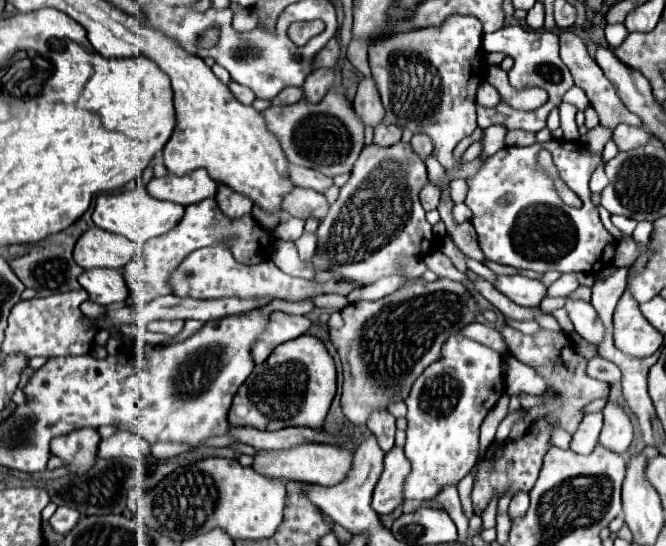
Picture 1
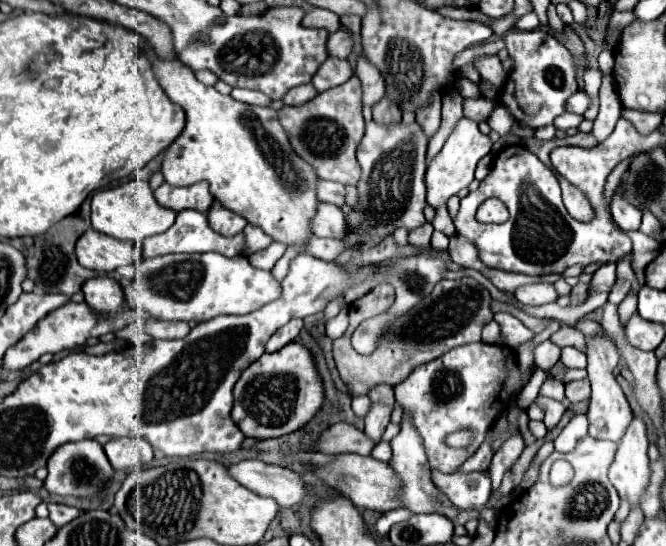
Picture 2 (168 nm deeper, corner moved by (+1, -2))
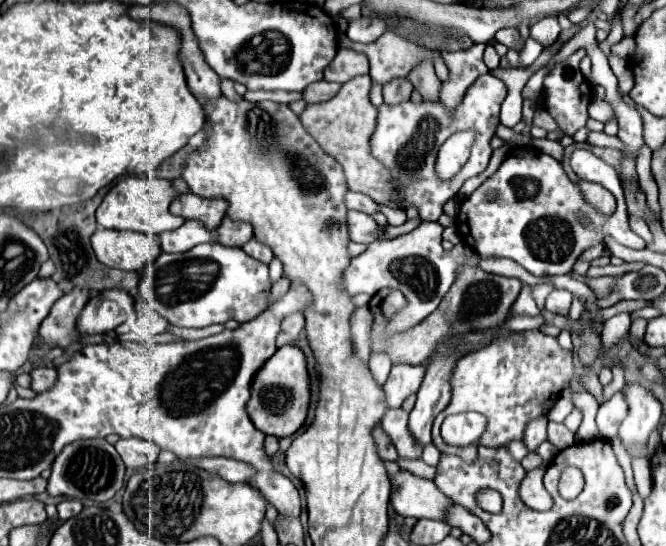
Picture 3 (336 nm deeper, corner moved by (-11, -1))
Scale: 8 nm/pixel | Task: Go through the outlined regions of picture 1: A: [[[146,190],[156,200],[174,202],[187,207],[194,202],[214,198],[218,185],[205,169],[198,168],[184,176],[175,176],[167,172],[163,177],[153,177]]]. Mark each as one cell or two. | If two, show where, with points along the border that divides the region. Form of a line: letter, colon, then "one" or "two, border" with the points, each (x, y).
A: one

